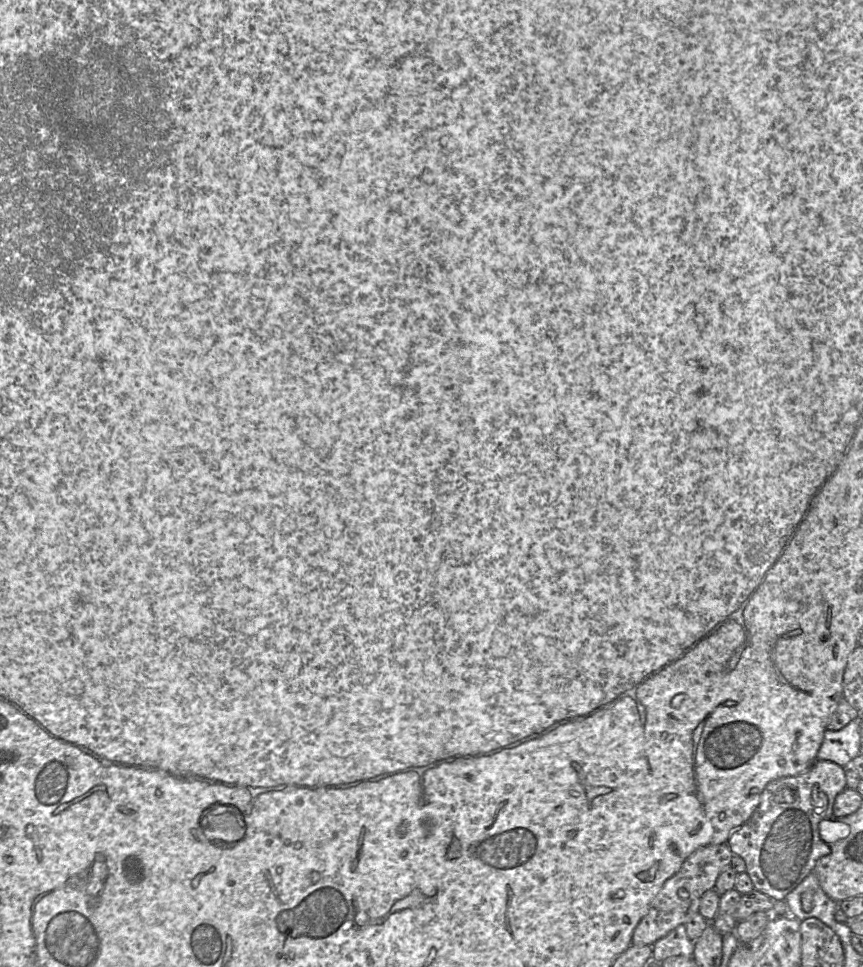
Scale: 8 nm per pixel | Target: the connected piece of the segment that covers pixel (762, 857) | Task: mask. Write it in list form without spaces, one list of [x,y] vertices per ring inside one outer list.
[[[826,760],[815,761],[800,775],[781,777],[766,785],[752,816],[727,841],[732,853],[744,859],[754,889],[775,900],[785,900],[817,861],[831,852],[820,837],[819,824],[834,818],[835,798],[846,787],[846,768]]]

